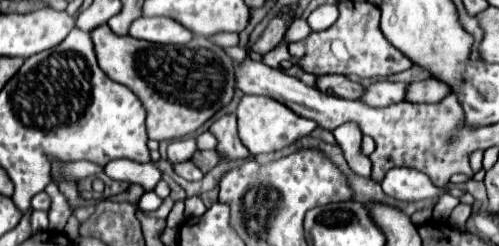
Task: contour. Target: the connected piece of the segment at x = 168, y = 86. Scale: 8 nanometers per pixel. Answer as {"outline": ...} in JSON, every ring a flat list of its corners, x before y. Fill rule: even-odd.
{"outline":[[102,25,94,29,92,41,96,45,96,55,98,55,98,65,100,69,116,83,126,85,136,97,144,103,148,119,148,137,156,141,172,141,180,139,184,135,194,133,198,127,202,127,210,117,214,117,222,107,226,107,236,89,236,79,234,79,234,61,226,55,222,47,212,43,208,37,194,37,188,45,156,45,148,41,140,41,134,37,118,37,116,33,110,31,108,25]]}

